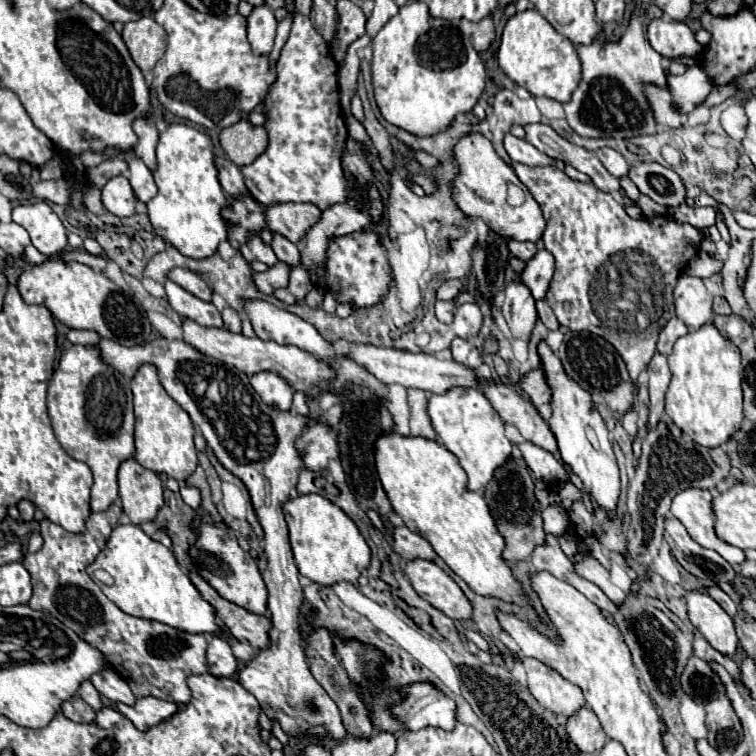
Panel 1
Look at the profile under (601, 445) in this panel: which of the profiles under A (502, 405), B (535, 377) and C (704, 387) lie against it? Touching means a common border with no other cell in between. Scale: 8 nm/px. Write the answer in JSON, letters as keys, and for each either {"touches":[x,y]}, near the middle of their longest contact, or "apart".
{"A":{"touches":[553,434]},"B":{"touches":[548,382]},"C":"apart"}

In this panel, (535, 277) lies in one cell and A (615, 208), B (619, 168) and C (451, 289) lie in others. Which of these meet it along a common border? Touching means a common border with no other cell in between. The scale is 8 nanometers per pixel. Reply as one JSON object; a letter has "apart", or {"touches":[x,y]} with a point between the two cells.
{"A":{"touches":[553,272]},"B":"apart","C":"apart"}

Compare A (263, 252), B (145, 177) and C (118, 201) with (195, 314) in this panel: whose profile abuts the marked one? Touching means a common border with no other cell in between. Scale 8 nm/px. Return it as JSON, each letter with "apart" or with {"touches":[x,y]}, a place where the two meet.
{"A":"apart","B":"apart","C":"apart"}

